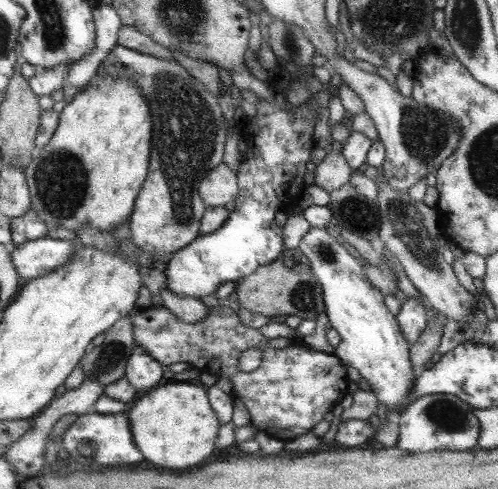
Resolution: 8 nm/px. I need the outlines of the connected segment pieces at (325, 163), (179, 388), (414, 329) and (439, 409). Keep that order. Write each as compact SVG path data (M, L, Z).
M336 146L334 151L328 153L328 156L317 165L314 185L326 190L330 194L349 183L354 173L354 170L348 166L341 148Z
M193 376L178 377L178 382L164 381L130 408L134 440L140 442L144 458L162 468L190 468L214 452L220 422L211 406L207 389Z
M406 297L401 304L396 320L404 335L410 342L416 342L420 334L428 328L429 310L427 306L416 297Z
M427 394L414 399L400 412L397 447L408 452L432 450L474 450L478 446L482 426L467 402L453 394Z

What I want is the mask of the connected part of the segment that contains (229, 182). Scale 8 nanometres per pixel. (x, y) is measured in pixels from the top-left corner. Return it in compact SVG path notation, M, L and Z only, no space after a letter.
M226 164L218 165L211 171L199 187L199 194L206 207L224 207L238 196L236 174Z

